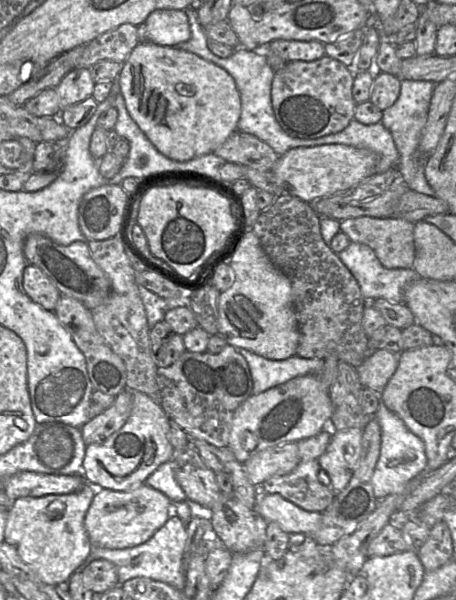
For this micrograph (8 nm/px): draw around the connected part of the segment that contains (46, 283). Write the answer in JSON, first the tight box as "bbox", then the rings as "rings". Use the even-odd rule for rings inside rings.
{"bbox":[23,264,61,312],"rings":[[[28,264],[23,271],[23,288],[34,302],[52,312],[61,296],[46,274],[32,264]]]}

